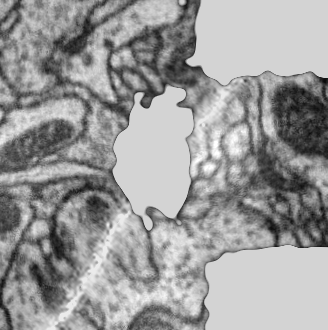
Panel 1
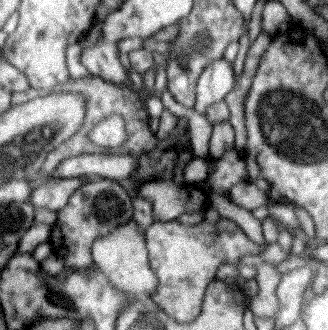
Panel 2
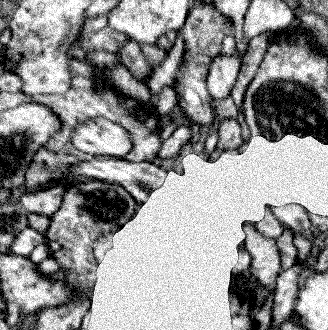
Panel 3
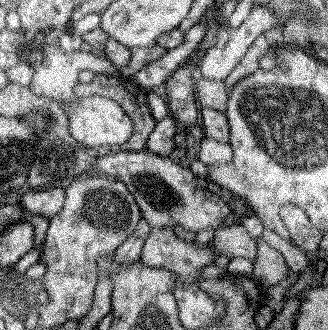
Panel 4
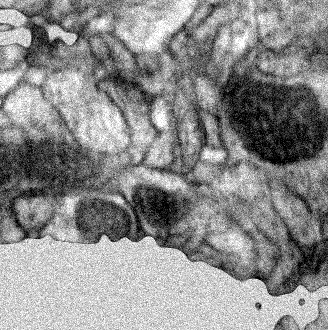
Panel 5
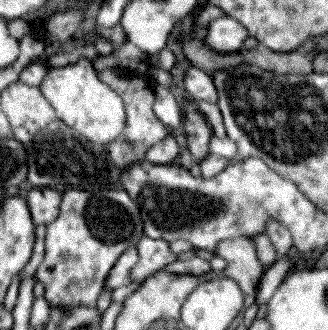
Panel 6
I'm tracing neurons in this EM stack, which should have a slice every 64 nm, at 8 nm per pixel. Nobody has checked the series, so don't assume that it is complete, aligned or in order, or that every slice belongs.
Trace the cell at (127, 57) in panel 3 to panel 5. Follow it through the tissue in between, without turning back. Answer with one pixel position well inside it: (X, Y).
(117, 51)

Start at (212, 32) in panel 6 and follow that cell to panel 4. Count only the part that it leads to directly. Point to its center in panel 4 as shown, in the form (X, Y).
(231, 44)

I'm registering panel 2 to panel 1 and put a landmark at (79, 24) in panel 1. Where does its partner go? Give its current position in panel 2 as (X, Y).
(92, 15)

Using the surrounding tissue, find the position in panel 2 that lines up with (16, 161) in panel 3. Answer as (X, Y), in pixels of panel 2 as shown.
(28, 162)

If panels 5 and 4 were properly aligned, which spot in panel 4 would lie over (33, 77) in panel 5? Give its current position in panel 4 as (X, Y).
(23, 75)

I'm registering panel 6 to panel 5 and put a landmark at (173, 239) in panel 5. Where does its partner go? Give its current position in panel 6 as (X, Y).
(179, 242)

